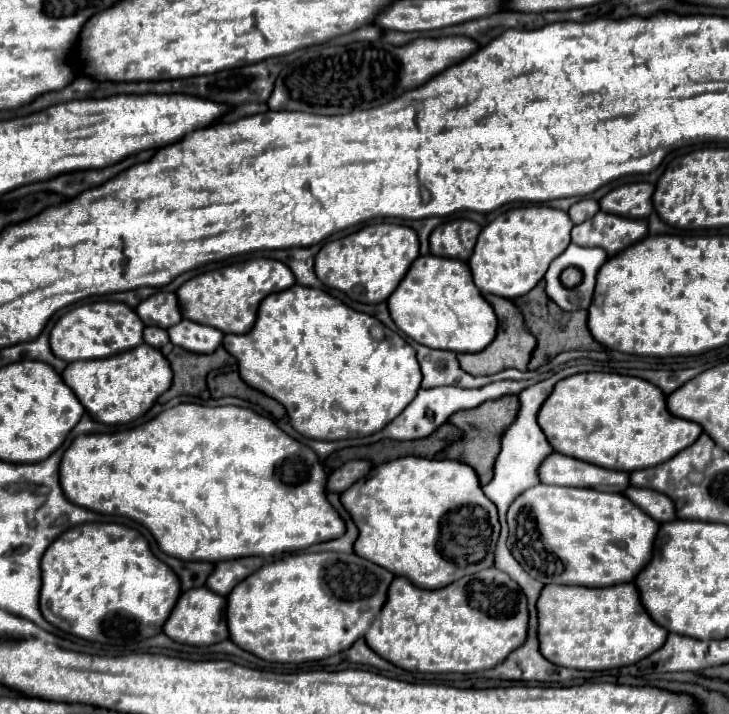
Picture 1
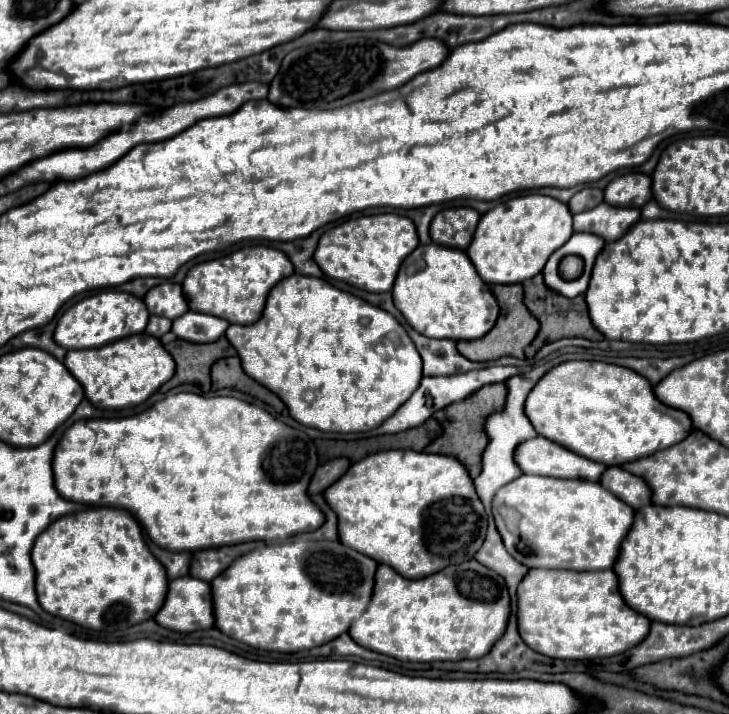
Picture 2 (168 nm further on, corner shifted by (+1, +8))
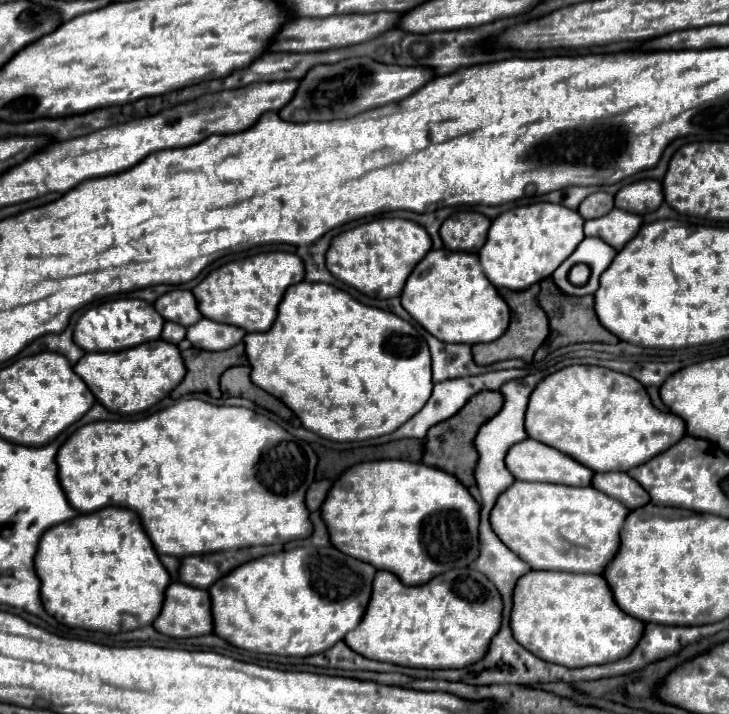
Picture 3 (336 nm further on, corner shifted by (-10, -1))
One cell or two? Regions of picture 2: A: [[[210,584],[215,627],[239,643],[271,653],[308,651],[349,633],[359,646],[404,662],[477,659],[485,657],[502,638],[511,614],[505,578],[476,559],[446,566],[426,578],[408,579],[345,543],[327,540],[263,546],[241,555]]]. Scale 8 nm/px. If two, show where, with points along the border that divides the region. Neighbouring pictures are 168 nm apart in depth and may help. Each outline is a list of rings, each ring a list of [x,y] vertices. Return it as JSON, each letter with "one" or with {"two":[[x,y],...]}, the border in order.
{"A":{"two":[[380,565],[375,572],[370,602],[364,611],[350,624],[348,632]]}}

